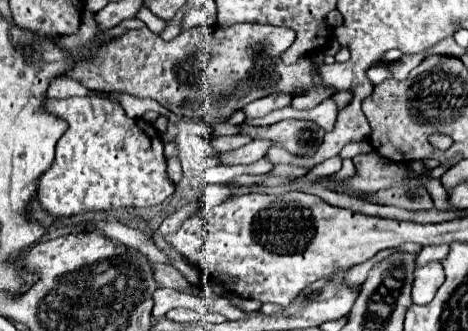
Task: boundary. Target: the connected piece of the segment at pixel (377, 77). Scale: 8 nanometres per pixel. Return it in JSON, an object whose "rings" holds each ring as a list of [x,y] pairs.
{"rings":[[[372,67],[372,69],[368,69],[368,79],[372,81],[372,85],[378,85],[378,83],[382,83],[388,77],[392,77],[392,73],[386,67]]]}

